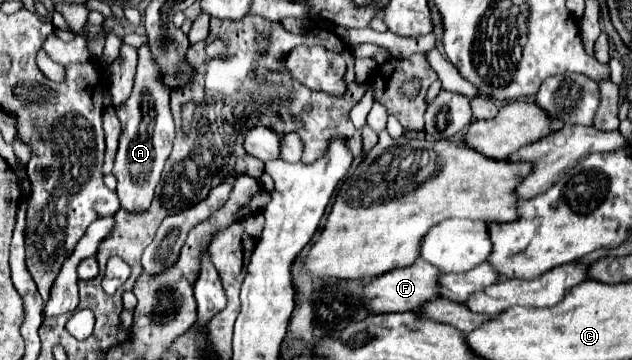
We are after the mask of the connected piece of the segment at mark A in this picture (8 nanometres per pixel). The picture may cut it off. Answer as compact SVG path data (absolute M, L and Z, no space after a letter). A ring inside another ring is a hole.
M140 48L140 64L134 76L134 88L128 102L114 106L122 134L118 144L118 154L114 162L112 174L118 178L118 198L124 208L130 212L140 212L148 208L154 198L154 188L162 178L164 164L172 152L174 140L174 120L170 114L170 90L160 82L160 74L156 74L156 62L152 62L152 52L148 48Z

